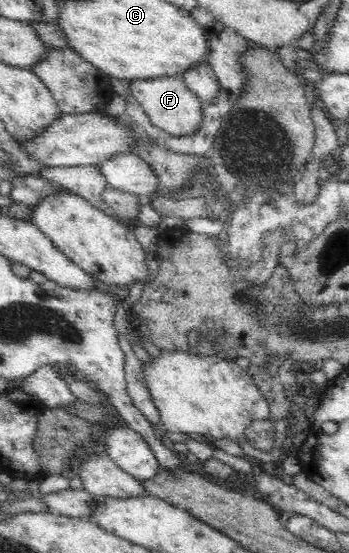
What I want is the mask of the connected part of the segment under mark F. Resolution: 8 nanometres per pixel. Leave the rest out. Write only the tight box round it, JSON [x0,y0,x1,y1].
[128,76,204,136]

